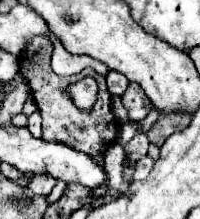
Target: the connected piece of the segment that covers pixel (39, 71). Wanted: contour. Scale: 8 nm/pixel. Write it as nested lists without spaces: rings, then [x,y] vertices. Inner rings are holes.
[[[42,36],[34,38],[28,44],[28,48],[24,50],[24,54],[20,56],[20,72],[28,78],[32,96],[38,104],[38,110],[42,112],[42,138],[48,142],[62,142],[66,146],[74,146],[74,150],[82,150],[84,154],[98,154],[100,148],[110,146],[118,134],[118,122],[112,114],[112,106],[110,106],[112,94],[106,88],[106,78],[92,68],[86,68],[76,76],[62,78],[62,76],[52,72],[50,56],[52,56],[52,42],[48,38],[42,38]],[[86,76],[92,76],[98,84],[98,102],[90,112],[82,110],[82,114],[80,114],[80,110],[72,102],[66,88],[70,84],[74,84],[76,80],[82,80]]]

